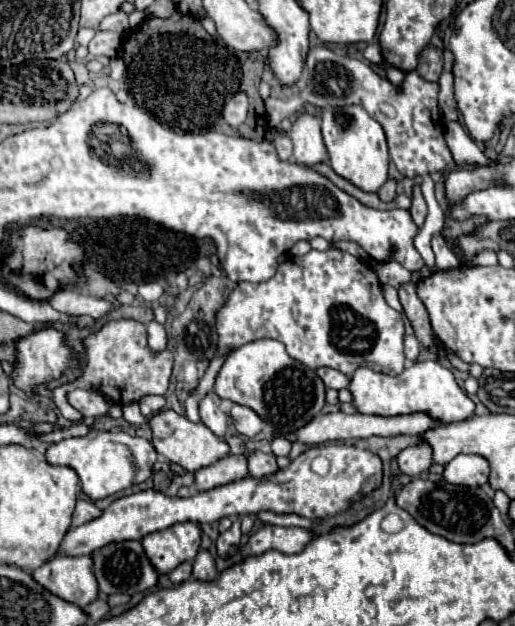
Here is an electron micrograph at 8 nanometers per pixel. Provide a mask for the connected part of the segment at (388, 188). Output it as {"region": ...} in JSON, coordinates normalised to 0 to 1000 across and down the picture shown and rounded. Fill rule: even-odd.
{"region":[[[755,284],[755,288],[740,297],[740,304],[736,304],[736,316],[740,316],[740,319],[748,319],[748,323],[763,319],[763,316],[767,316],[767,300],[771,300],[767,284]]]}

